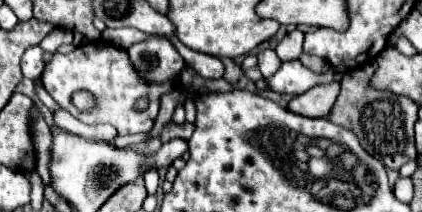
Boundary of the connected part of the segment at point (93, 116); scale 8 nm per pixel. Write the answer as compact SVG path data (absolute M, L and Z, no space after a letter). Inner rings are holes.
M98 40L96 44L82 44L70 54L54 54L42 72L42 82L44 82L44 88L48 90L48 94L60 104L60 108L68 110L80 122L84 122L84 124L108 122L118 130L120 136L128 136L128 134L136 134L136 132L148 132L152 128L156 114L158 114L158 98L164 92L170 92L176 86L174 82L178 82L178 80L166 82L162 86L148 86L132 68L126 50ZM76 90L88 90L88 92L96 94L100 110L78 112L70 100L70 96ZM140 96L150 98L150 106L146 108L146 112L134 108L134 102Z

